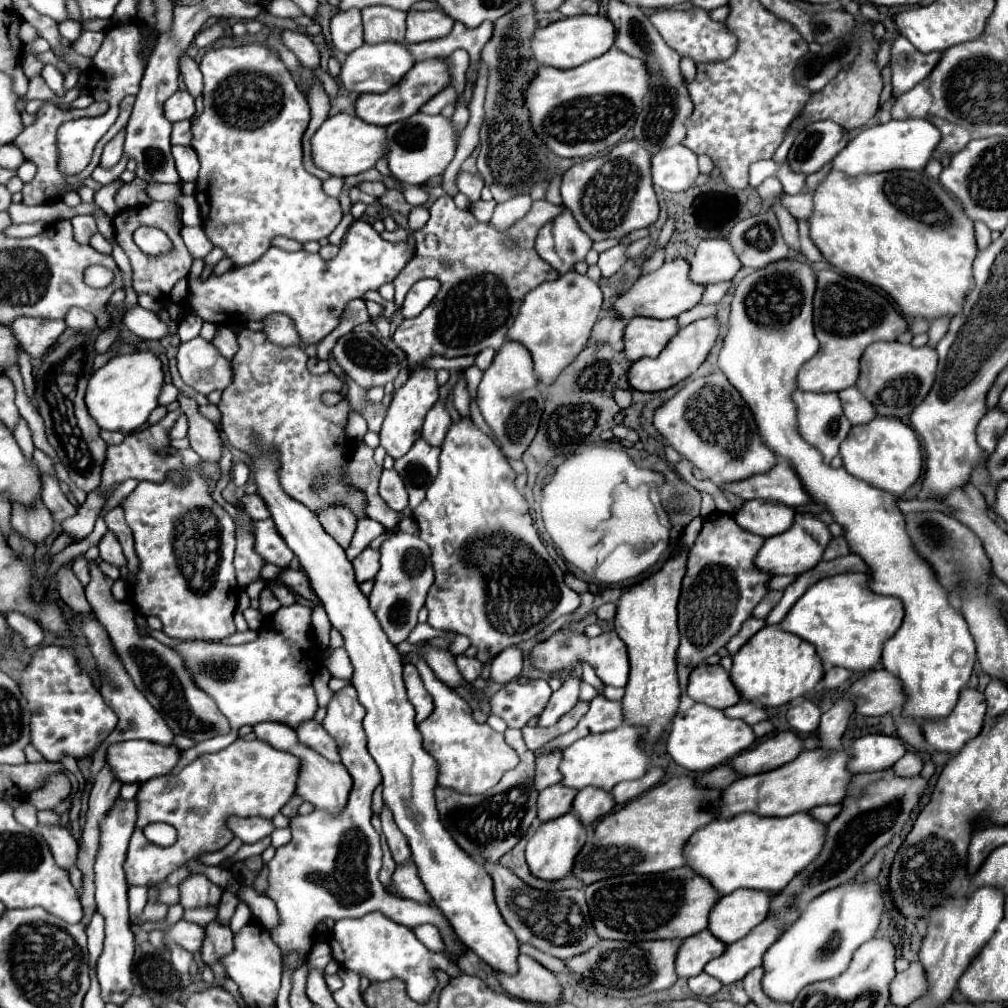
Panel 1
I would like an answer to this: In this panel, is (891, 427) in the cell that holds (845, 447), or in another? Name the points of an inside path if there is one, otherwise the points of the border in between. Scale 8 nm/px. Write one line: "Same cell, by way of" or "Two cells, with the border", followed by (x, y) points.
Same cell, by way of (866, 444), (884, 429)

